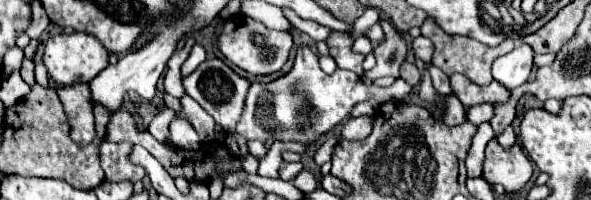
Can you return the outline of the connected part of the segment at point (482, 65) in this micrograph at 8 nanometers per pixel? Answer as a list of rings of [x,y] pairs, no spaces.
[[[426,18],[426,22],[422,24],[422,36],[430,38],[432,44],[434,44],[434,56],[432,56],[432,64],[438,66],[444,74],[464,74],[466,78],[470,78],[472,82],[476,82],[478,86],[486,86],[488,82],[492,82],[492,74],[490,74],[490,68],[492,68],[492,62],[500,56],[500,54],[508,54],[516,48],[516,42],[512,38],[506,38],[502,44],[498,44],[496,48],[488,48],[472,38],[466,38],[466,36],[452,36],[452,34],[446,34],[444,30],[440,30],[440,26],[436,24],[436,20],[432,18]]]

